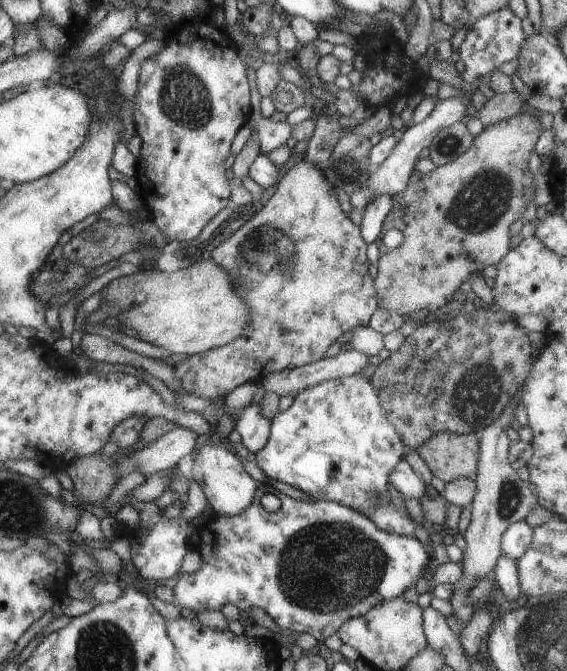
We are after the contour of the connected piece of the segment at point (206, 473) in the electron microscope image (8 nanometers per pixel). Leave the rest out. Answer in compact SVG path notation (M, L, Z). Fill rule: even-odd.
M227 441L206 444L199 443L198 451L193 455L193 468L189 479L192 479L205 496L207 504L212 508L213 514L225 514L225 516L236 516L245 510L251 503L257 482L245 472L241 459L235 454Z

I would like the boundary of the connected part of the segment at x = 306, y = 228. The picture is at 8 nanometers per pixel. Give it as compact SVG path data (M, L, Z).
M303 159L291 166L277 182L267 204L211 251L209 260L225 270L233 292L245 304L249 320L241 334L229 344L168 364L181 390L211 402L219 396L224 398L244 383L260 383L267 374L293 370L320 360L336 338L359 324L366 326L378 308L377 292L368 274L366 245L358 226L343 214L322 169Z

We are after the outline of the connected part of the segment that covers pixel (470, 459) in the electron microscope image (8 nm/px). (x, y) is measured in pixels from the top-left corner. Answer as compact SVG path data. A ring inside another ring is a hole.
M439 432L416 448L431 475L444 483L459 478L474 479L479 454L479 433Z

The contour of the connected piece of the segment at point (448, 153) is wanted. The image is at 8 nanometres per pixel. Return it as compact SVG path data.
M456 121L449 127L443 128L428 145L429 160L435 167L455 161L471 146L473 136L469 134L463 122Z

